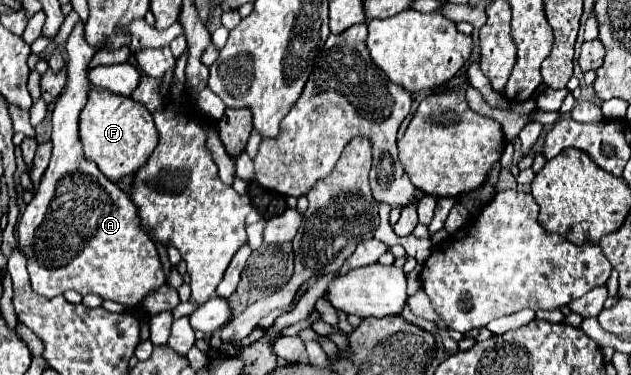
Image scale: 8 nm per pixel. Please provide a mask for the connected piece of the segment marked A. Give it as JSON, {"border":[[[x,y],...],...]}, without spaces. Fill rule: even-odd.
{"border":[[[79,21],[65,43],[67,83],[51,113],[53,155],[31,203],[19,217],[17,241],[27,255],[35,293],[51,299],[67,289],[75,289],[81,295],[95,293],[125,307],[135,307],[151,291],[165,285],[165,273],[155,243],[141,227],[137,205],[93,161],[83,157],[79,113],[91,91],[89,63],[95,55],[95,49],[85,41],[83,27],[85,23]]]}

